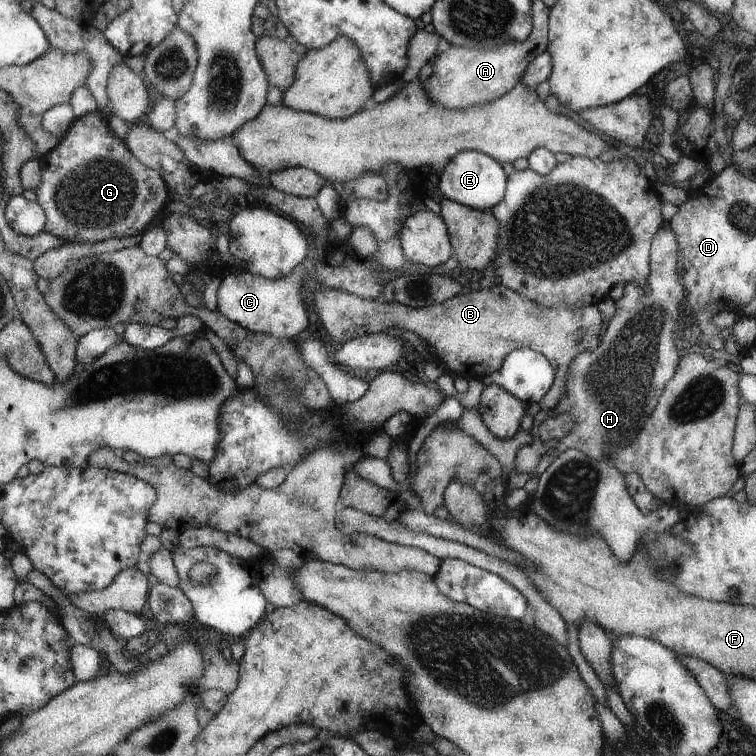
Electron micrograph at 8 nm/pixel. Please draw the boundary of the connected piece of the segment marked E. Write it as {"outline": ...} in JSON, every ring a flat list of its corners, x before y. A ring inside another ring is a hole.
{"outline":[[461,151,449,161,448,167,439,176,438,188,443,198,448,198,468,208,490,211,506,194,506,172,500,170,502,164,493,157,479,151]]}

